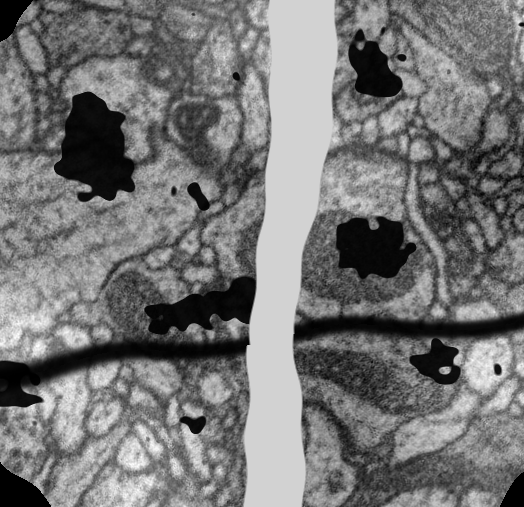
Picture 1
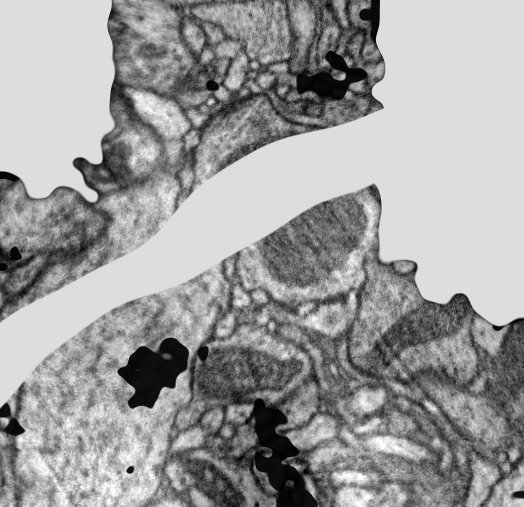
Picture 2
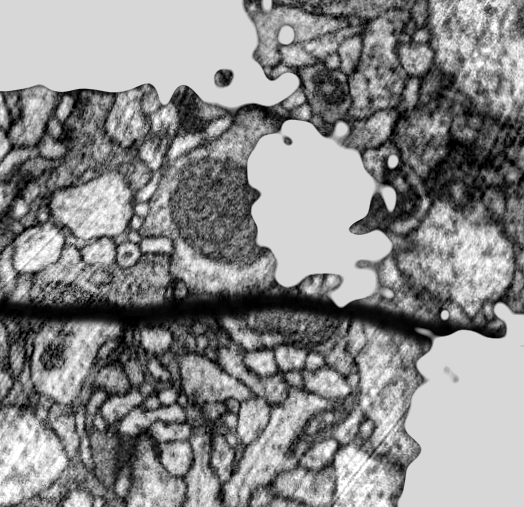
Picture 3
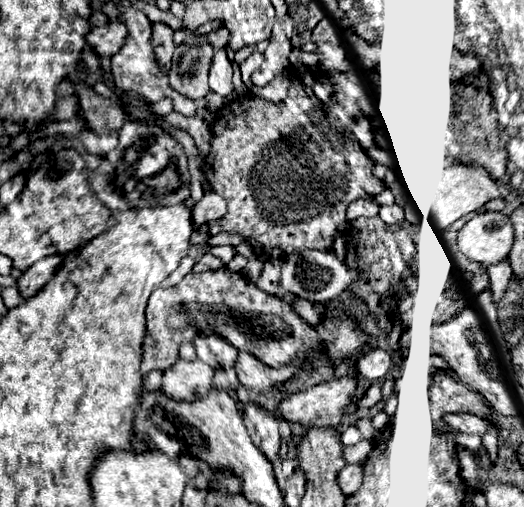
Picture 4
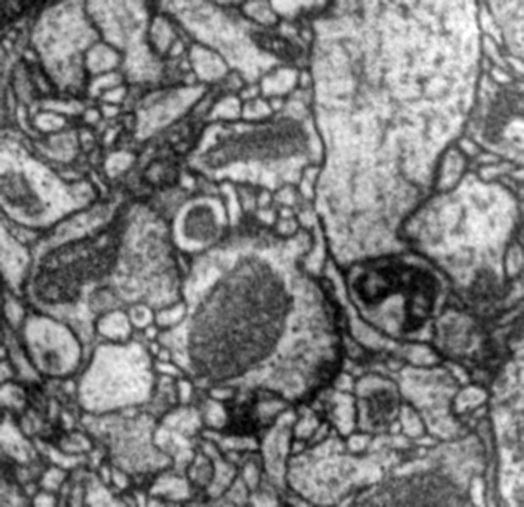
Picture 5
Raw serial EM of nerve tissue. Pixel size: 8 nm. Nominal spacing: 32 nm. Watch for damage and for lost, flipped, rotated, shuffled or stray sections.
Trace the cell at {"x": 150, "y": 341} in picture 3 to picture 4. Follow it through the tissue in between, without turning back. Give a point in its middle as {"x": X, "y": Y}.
{"x": 376, "y": 365}

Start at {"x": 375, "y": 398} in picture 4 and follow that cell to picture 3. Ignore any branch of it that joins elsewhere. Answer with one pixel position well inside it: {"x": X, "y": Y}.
{"x": 158, "y": 373}

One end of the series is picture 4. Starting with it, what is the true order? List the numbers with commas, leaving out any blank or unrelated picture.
4, 5, 3, 1, 2

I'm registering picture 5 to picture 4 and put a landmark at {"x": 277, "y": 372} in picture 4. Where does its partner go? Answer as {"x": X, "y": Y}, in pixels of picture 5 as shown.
{"x": 207, "y": 122}

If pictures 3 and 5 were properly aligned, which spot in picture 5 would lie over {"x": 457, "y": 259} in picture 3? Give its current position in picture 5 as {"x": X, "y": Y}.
{"x": 467, "y": 221}

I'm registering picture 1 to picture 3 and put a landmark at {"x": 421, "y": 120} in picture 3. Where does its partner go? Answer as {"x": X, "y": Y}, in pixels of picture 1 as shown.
{"x": 229, "y": 54}

